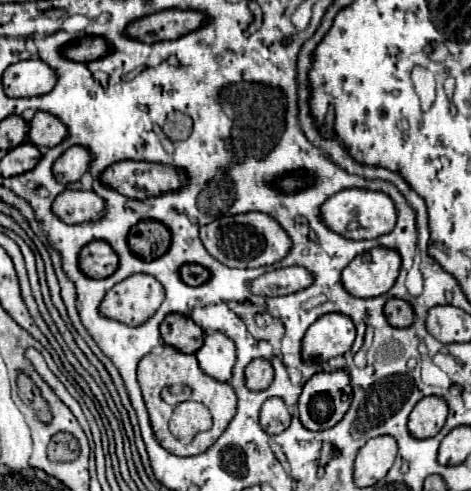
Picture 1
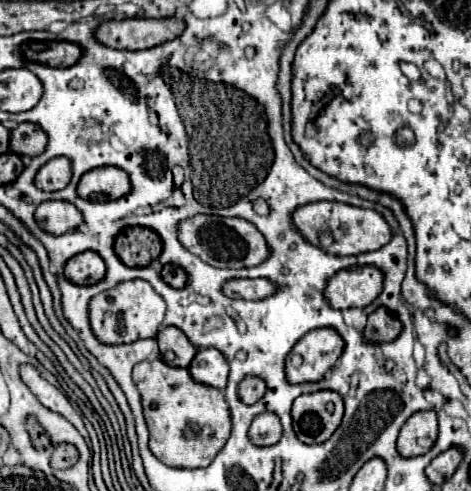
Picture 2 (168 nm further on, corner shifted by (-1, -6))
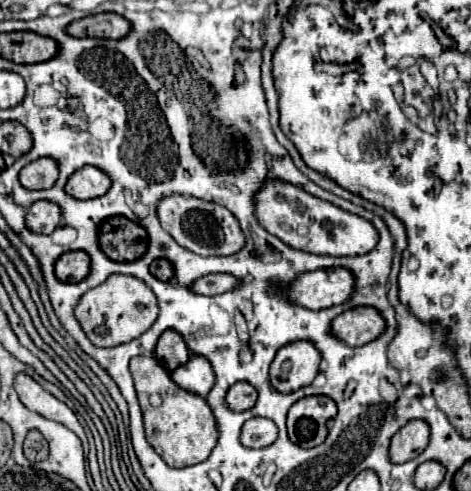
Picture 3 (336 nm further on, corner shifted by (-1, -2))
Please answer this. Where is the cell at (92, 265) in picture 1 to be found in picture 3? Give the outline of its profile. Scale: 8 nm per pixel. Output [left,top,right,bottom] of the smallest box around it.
[55,252,91,282]

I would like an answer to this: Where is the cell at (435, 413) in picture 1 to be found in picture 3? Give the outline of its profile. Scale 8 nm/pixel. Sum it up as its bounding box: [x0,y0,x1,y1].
[389,420,429,464]

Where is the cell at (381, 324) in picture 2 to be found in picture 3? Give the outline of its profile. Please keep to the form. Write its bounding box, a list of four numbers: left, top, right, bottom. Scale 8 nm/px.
[333,306,385,346]

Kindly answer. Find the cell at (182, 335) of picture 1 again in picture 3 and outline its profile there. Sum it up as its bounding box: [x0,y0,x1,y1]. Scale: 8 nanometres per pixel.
[155,330,189,370]

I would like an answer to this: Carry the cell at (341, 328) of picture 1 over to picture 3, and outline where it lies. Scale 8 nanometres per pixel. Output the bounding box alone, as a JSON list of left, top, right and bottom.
[269,340,321,392]

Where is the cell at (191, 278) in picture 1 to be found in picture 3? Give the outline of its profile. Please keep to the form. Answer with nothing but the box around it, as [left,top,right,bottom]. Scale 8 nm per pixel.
[151,258,175,280]

